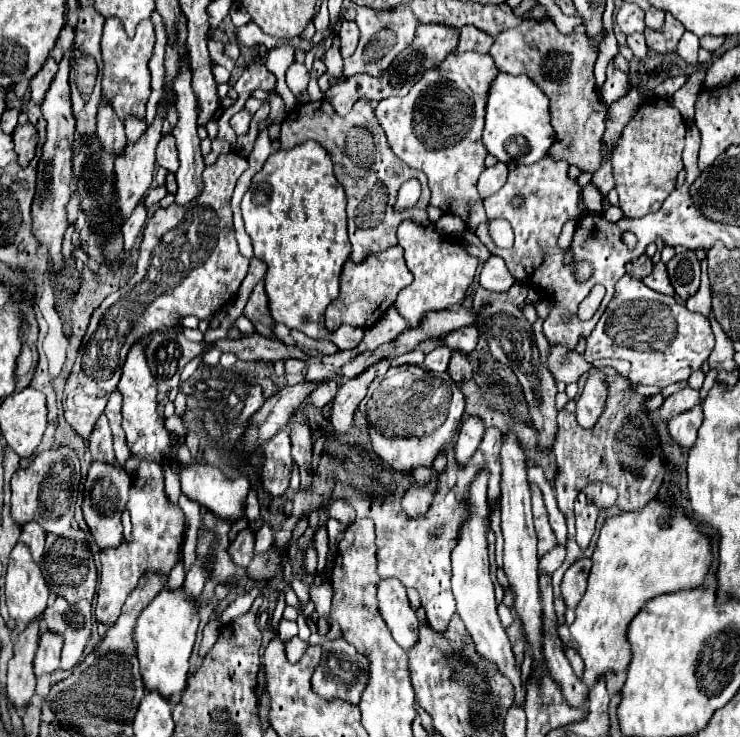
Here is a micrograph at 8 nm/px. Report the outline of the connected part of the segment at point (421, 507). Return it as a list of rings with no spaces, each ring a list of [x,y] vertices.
[[[411,486],[405,492],[405,496],[401,500],[401,506],[403,506],[403,510],[407,514],[423,516],[423,514],[427,514],[427,510],[431,506],[431,498],[433,498],[433,494],[427,488],[423,488],[423,486]]]

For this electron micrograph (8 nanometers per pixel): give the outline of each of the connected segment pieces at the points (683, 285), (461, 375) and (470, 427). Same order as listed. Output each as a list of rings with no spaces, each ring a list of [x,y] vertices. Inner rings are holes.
[[[685,250],[679,252],[669,264],[669,278],[671,284],[675,288],[675,292],[687,300],[689,296],[693,296],[699,290],[699,276],[701,276],[701,266],[693,254],[693,250]]]
[[[453,350],[451,360],[449,360],[447,374],[449,374],[455,382],[461,382],[461,380],[469,380],[469,378],[471,378],[471,364],[469,364],[469,360],[467,360],[467,356],[465,356],[463,352]]]
[[[479,416],[465,418],[465,422],[461,424],[461,430],[459,430],[459,440],[457,440],[457,448],[455,448],[455,458],[461,466],[465,466],[469,462],[469,458],[475,454],[477,446],[483,440],[483,434],[485,434],[485,422]]]

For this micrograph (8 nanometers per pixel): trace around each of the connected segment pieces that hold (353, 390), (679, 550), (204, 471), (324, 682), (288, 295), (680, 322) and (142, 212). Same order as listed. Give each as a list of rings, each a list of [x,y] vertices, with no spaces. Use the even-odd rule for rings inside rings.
[[[377,362],[375,366],[371,366],[363,374],[359,374],[359,378],[351,378],[341,386],[335,402],[331,404],[331,426],[333,426],[335,436],[343,436],[351,430],[353,414],[355,414],[359,402],[365,398],[367,386],[377,376],[383,376],[389,370],[389,366],[391,366],[389,362]]]
[[[653,498],[647,502],[645,508],[629,510],[619,516],[605,518],[603,526],[601,526],[601,536],[597,540],[597,548],[595,548],[591,560],[593,560],[593,568],[589,572],[587,592],[575,610],[577,612],[575,622],[569,626],[573,638],[579,644],[579,656],[585,662],[583,682],[589,688],[607,670],[613,670],[613,672],[627,670],[627,666],[631,662],[631,646],[627,642],[629,622],[655,596],[661,596],[667,592],[677,592],[677,590],[699,588],[713,562],[713,552],[711,552],[709,536],[691,522],[691,518],[685,514],[685,510],[681,506]]]
[[[195,466],[195,486],[187,486],[181,490],[187,498],[199,502],[211,514],[223,520],[237,522],[245,518],[245,498],[249,492],[247,474],[239,474],[235,480],[223,476],[221,470],[215,468],[197,468]]]
[[[343,638],[325,640],[321,644],[321,662],[311,676],[311,688],[319,698],[323,700],[339,698],[351,704],[359,704],[365,682],[367,682],[367,660],[363,658],[363,654],[359,654],[349,642],[343,642]]]
[[[315,140],[293,146],[291,150],[273,152],[263,170],[253,176],[253,184],[241,200],[241,216],[245,230],[251,238],[255,258],[265,260],[265,290],[269,296],[269,308],[275,322],[287,328],[297,328],[309,338],[325,338],[327,328],[323,324],[325,308],[339,296],[339,280],[345,260],[351,254],[347,242],[347,220],[345,220],[345,192],[333,174],[333,162]]]
[[[623,276],[617,286],[615,286],[615,296],[609,302],[607,310],[603,312],[603,316],[599,318],[597,326],[593,328],[593,332],[587,336],[587,348],[585,348],[585,358],[587,362],[593,362],[597,358],[623,358],[631,362],[631,372],[629,372],[629,380],[633,384],[655,384],[655,386],[669,386],[675,384],[679,380],[687,380],[689,374],[697,368],[701,368],[701,364],[709,358],[713,350],[713,332],[709,326],[707,316],[697,314],[697,312],[689,312],[683,304],[677,304],[673,296],[665,296],[659,294],[651,288],[647,288],[641,280],[635,280],[631,276]],[[651,316],[651,324],[645,326],[641,324],[645,318]]]
[[[139,202],[137,208],[133,210],[133,214],[131,214],[131,216],[125,220],[125,224],[123,224],[123,238],[125,238],[125,254],[127,254],[127,256],[129,256],[129,252],[131,252],[133,242],[137,240],[141,228],[143,228],[145,220],[147,220],[147,208],[145,208],[143,202]]]

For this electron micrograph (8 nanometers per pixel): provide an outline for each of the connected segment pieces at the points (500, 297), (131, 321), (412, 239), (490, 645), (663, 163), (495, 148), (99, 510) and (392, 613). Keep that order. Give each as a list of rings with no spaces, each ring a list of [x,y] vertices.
[[[515,282],[509,288],[509,292],[503,292],[503,294],[493,294],[493,292],[477,286],[477,290],[473,294],[473,304],[479,306],[479,302],[487,302],[487,298],[491,298],[491,306],[487,306],[487,310],[483,310],[483,318],[481,318],[481,322],[485,324],[485,334],[489,336],[491,356],[501,364],[507,364],[515,372],[515,376],[519,378],[519,384],[523,388],[523,396],[525,396],[527,406],[529,406],[531,424],[537,430],[537,446],[541,452],[547,452],[553,446],[555,436],[557,436],[557,422],[555,422],[557,388],[555,388],[555,380],[551,378],[551,372],[547,370],[547,366],[539,358],[539,350],[535,344],[531,324],[527,322],[523,312],[517,308],[517,304],[525,300],[525,296],[527,296],[527,286],[523,282]]]
[[[237,152],[221,154],[213,166],[205,168],[205,190],[191,200],[187,208],[175,204],[157,208],[143,230],[135,274],[91,314],[63,392],[65,420],[83,438],[89,438],[111,392],[117,388],[127,352],[145,332],[173,330],[177,318],[189,314],[207,318],[229,304],[237,294],[249,260],[241,256],[235,240],[231,196],[237,178],[245,170],[247,160]]]
[[[405,220],[397,230],[397,242],[405,250],[405,262],[413,274],[413,282],[403,288],[395,300],[397,310],[409,326],[419,326],[419,318],[431,310],[445,310],[447,306],[457,306],[463,302],[479,260],[465,252],[459,239],[445,236],[435,228],[435,224],[421,226],[413,220]]]
[[[483,472],[477,476],[477,480],[471,486],[471,496],[469,496],[469,518],[463,522],[461,528],[461,538],[459,544],[453,550],[453,596],[457,602],[457,614],[463,620],[467,632],[471,634],[475,642],[475,652],[493,662],[497,670],[513,684],[515,688],[515,706],[525,706],[525,696],[527,692],[523,690],[521,682],[521,666],[515,664],[515,656],[511,650],[511,642],[505,634],[505,628],[501,626],[501,620],[497,616],[497,602],[495,602],[495,592],[493,592],[493,582],[489,578],[489,558],[487,558],[487,528],[489,528],[489,506],[487,506],[487,480],[489,474]]]
[[[663,98],[645,102],[625,126],[611,162],[617,182],[615,190],[619,192],[619,208],[627,218],[643,218],[649,212],[657,212],[671,190],[675,190],[677,174],[683,170],[681,152],[685,130],[679,110],[669,106]]]
[[[501,72],[489,90],[483,144],[499,162],[517,166],[535,164],[547,156],[551,144],[555,142],[555,130],[549,120],[547,94],[543,94],[543,90],[539,90],[527,76],[511,76]]]
[[[93,462],[87,482],[85,482],[85,500],[83,500],[83,516],[85,522],[91,530],[97,546],[99,548],[117,548],[123,542],[123,524],[121,516],[127,508],[129,500],[129,486],[131,486],[131,476],[119,466],[109,466],[101,462]]]
[[[395,578],[381,580],[377,600],[379,600],[381,616],[387,624],[387,628],[391,630],[391,636],[395,638],[395,642],[405,650],[409,650],[413,644],[417,644],[419,622],[417,622],[415,610],[409,606],[405,588],[399,586],[399,582],[395,582]]]

